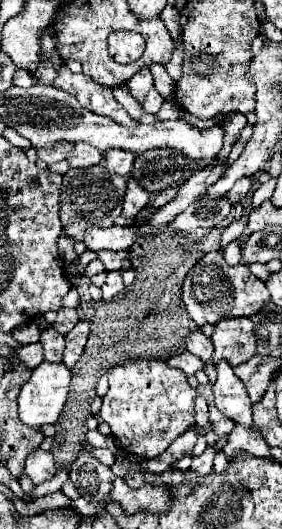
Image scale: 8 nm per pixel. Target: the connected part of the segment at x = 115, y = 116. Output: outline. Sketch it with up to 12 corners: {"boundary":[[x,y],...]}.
{"boundary":[[61,67],[53,87],[87,111],[135,127],[109,87]]}

